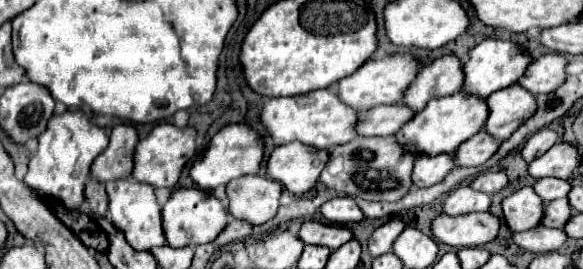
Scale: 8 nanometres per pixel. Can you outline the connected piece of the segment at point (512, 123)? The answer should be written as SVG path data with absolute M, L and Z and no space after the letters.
M518 83L492 93L486 101L490 107L490 117L484 129L500 141L508 139L508 135L512 135L524 119L530 119L536 113L536 97L532 97L532 93Z

